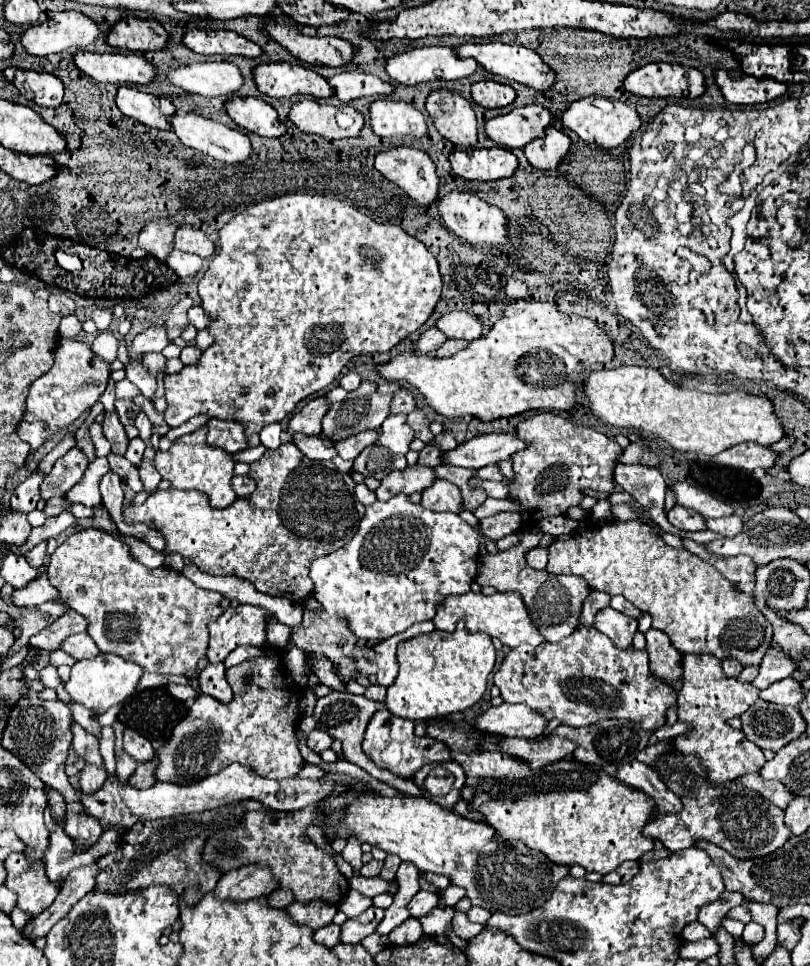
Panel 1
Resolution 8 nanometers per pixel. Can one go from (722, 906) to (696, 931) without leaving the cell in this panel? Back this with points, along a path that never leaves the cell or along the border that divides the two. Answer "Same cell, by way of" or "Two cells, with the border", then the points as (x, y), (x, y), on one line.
Two cells, with the border (698, 920), (699, 923), (702, 923), (703, 925), (705, 925), (705, 927), (709, 928), (709, 931), (712, 933), (712, 936)

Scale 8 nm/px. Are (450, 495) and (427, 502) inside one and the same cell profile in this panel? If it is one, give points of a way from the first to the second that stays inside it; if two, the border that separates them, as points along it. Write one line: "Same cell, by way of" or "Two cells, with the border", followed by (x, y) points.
Same cell, by way of (426, 497)

